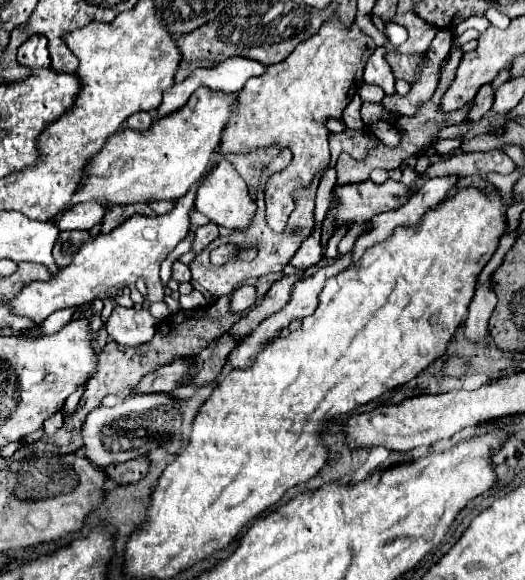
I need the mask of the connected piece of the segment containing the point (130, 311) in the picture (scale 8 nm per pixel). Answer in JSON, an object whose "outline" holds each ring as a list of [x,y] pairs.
{"outline":[[[116,305],[106,321],[106,333],[112,341],[128,347],[148,343],[156,333],[158,321],[144,307],[120,307]]]}

